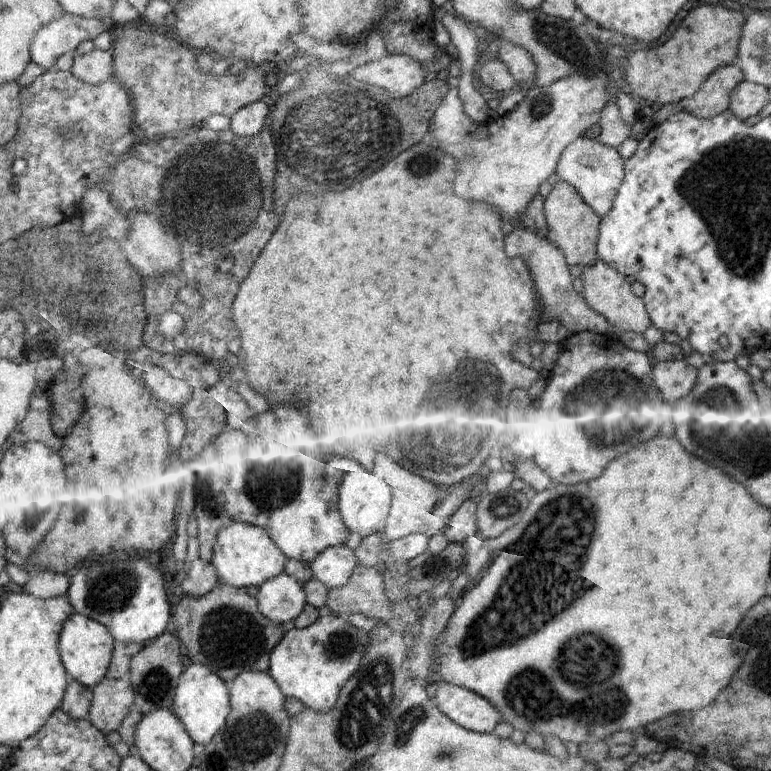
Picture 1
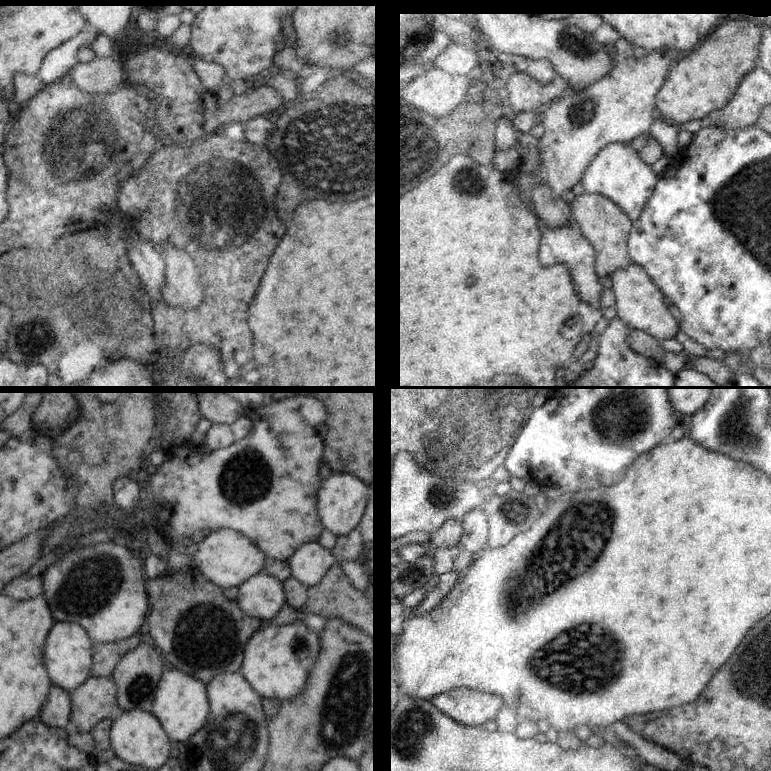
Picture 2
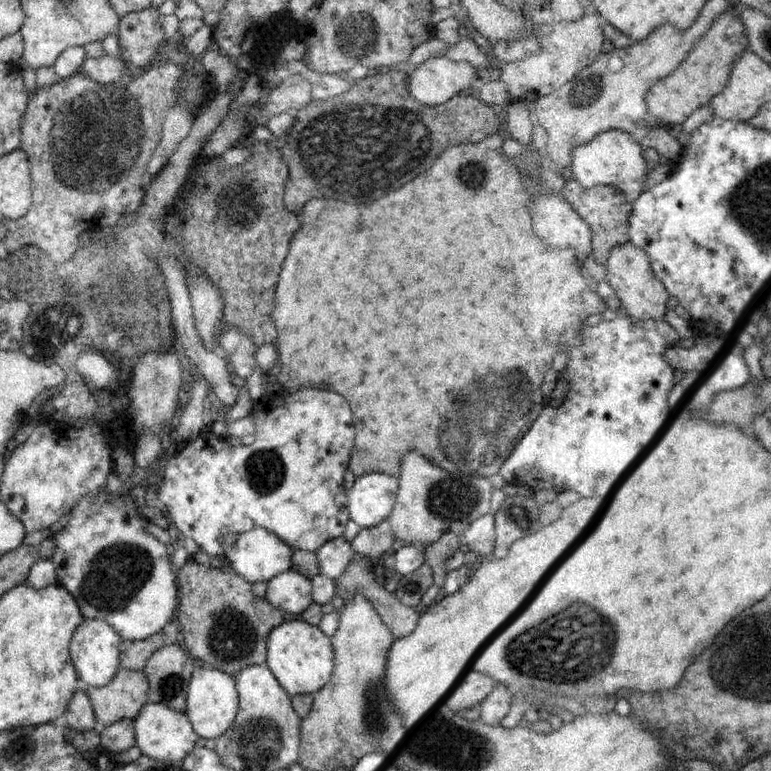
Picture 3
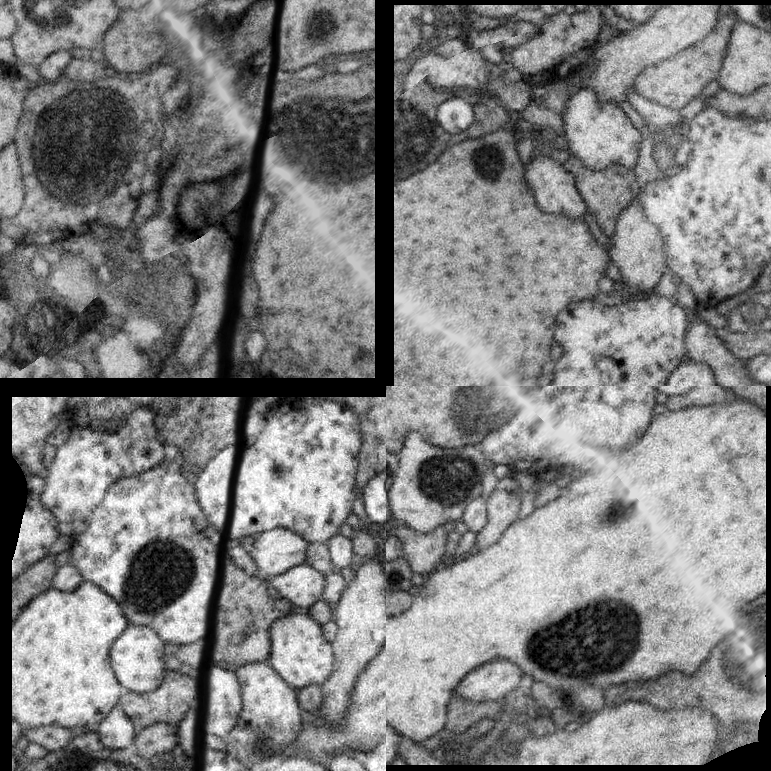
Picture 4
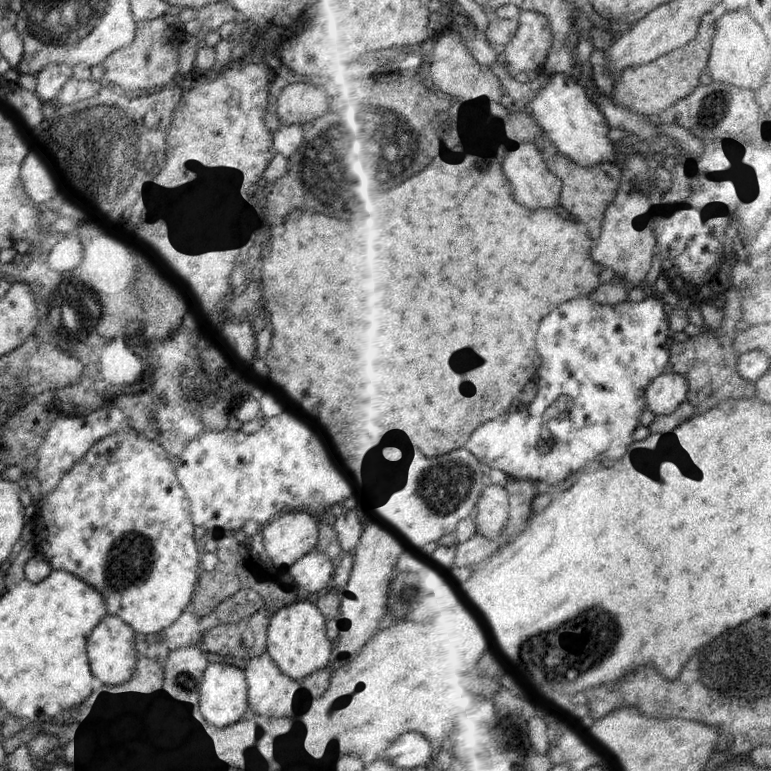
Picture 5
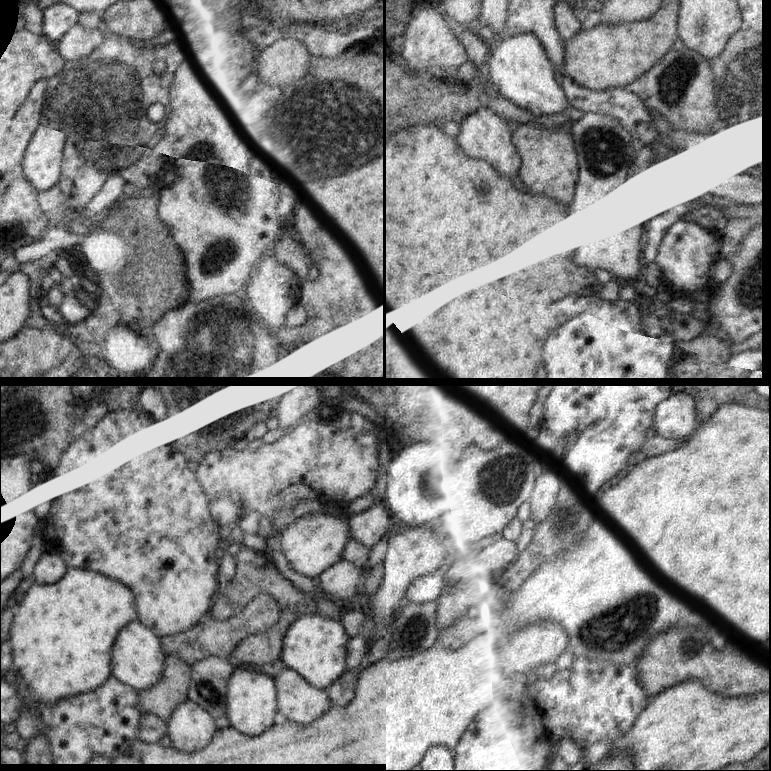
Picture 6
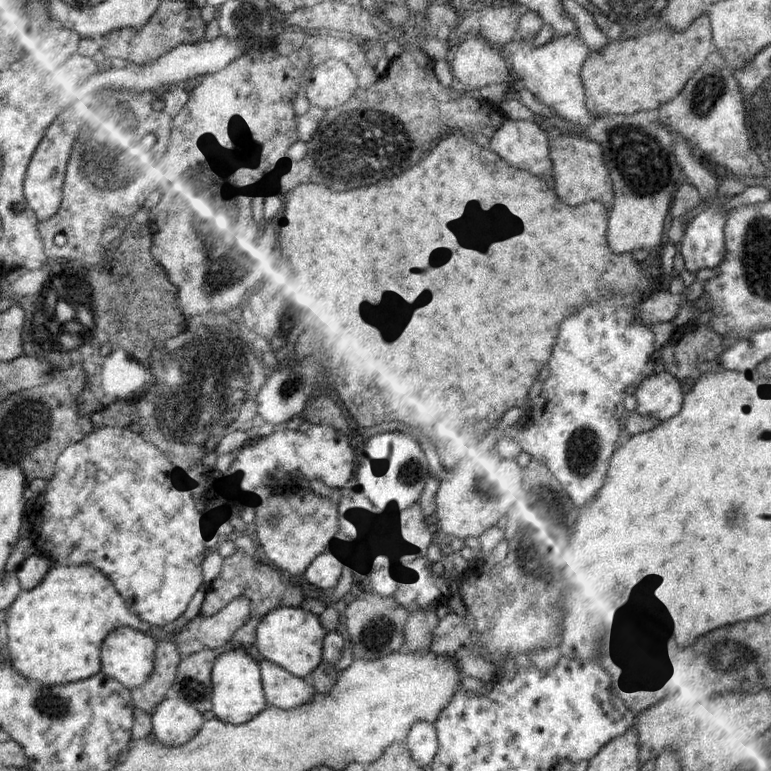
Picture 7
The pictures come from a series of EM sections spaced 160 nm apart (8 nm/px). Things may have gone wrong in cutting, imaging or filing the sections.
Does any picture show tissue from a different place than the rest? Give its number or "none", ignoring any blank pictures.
none

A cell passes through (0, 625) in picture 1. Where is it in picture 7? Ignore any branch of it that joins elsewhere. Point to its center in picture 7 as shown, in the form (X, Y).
(56, 634)

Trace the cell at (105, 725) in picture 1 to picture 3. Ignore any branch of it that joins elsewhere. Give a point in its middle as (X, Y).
(127, 695)

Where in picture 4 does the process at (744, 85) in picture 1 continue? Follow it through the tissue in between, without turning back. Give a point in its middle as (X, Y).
(767, 103)

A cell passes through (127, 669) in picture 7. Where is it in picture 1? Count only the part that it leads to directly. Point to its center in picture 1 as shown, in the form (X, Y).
(86, 646)

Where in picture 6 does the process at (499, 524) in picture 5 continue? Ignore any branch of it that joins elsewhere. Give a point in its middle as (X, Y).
(543, 501)

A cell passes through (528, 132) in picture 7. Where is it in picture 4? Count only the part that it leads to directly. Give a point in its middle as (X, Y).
(556, 190)

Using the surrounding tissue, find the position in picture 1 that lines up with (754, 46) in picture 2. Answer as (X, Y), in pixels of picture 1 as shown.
(724, 29)

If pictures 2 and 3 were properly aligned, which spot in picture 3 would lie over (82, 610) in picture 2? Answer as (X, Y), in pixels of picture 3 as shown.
(100, 607)

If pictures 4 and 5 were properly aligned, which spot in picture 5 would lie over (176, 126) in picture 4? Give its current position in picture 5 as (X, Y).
(175, 139)

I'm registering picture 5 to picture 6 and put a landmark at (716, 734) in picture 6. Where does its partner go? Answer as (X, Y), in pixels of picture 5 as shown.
(672, 752)

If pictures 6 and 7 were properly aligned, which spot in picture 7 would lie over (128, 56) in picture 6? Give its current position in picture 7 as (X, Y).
(129, 84)

